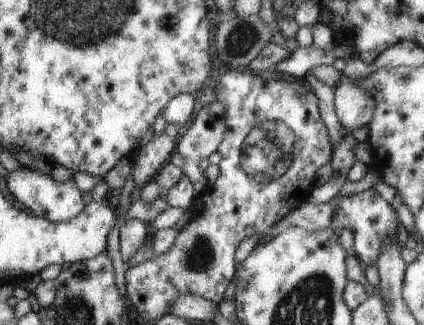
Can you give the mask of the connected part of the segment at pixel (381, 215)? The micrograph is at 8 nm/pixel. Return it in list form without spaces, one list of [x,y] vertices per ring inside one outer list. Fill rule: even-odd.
[[[367,189],[360,193],[340,196],[336,200],[333,220],[331,220],[329,227],[335,231],[338,237],[345,228],[349,228],[353,232],[353,253],[359,261],[365,262],[368,267],[369,265],[376,264],[382,251],[382,245],[386,241],[391,245],[395,245],[399,250],[403,248],[403,244],[397,241],[397,228],[399,228],[399,224],[400,218],[397,217],[397,213],[391,207],[391,204],[383,199],[375,189]]]

